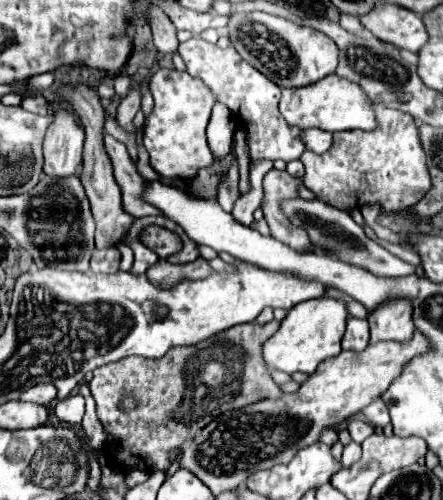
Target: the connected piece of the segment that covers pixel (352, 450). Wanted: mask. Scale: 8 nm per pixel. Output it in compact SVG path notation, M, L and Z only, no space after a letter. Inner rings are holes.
M349 442L347 446L345 446L345 450L343 450L343 458L341 458L341 462L343 462L343 468L349 468L353 462L357 462L361 458L361 446L357 444L357 442Z

